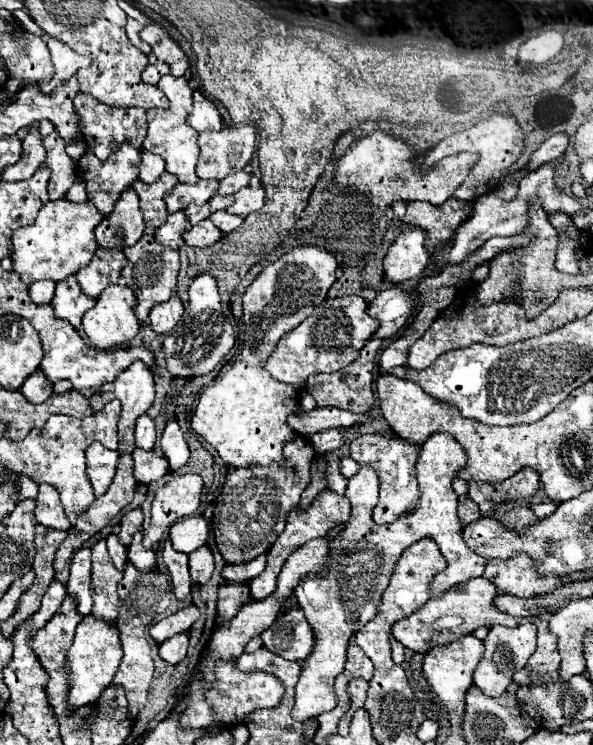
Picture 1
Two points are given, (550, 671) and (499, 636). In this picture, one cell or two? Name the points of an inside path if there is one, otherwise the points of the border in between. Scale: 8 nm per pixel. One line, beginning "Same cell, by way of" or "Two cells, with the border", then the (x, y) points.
Two cells, with the border (528, 664), (531, 655), (534, 655), (536, 651), (538, 633), (537, 626), (530, 622), (529, 619)

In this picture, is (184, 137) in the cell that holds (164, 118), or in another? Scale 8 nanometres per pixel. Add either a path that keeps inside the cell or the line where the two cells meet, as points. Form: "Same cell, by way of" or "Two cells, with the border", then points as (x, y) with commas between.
Same cell, by way of (165, 135)

